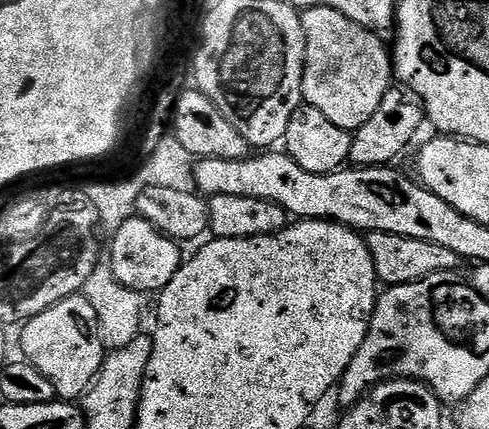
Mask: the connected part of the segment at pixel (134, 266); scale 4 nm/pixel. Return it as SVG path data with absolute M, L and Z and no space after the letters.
M137 214L130 216L113 232L111 240L114 241L110 244L108 265L120 283L141 294L161 293L162 289L168 286L168 282L172 282L172 278L184 263L179 241L172 240L160 230L156 230L152 222Z

